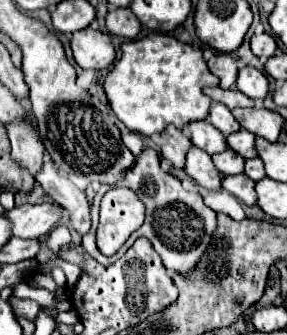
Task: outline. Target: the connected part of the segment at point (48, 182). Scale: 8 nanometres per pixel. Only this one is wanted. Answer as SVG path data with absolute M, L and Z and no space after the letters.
M53 160L43 162L41 170L35 176L45 192L57 202L61 208L67 210L71 216L71 224L79 234L87 234L91 228L91 216L89 216L89 202L83 190L79 190L67 176L63 176Z

